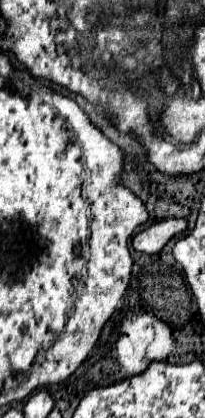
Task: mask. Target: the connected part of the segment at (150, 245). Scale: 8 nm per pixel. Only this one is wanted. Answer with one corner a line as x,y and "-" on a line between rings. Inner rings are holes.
163,219
157,223
151,223
143,231
139,231
133,237
133,249
149,255
157,255
163,251
163,247
177,235
187,231
185,219

